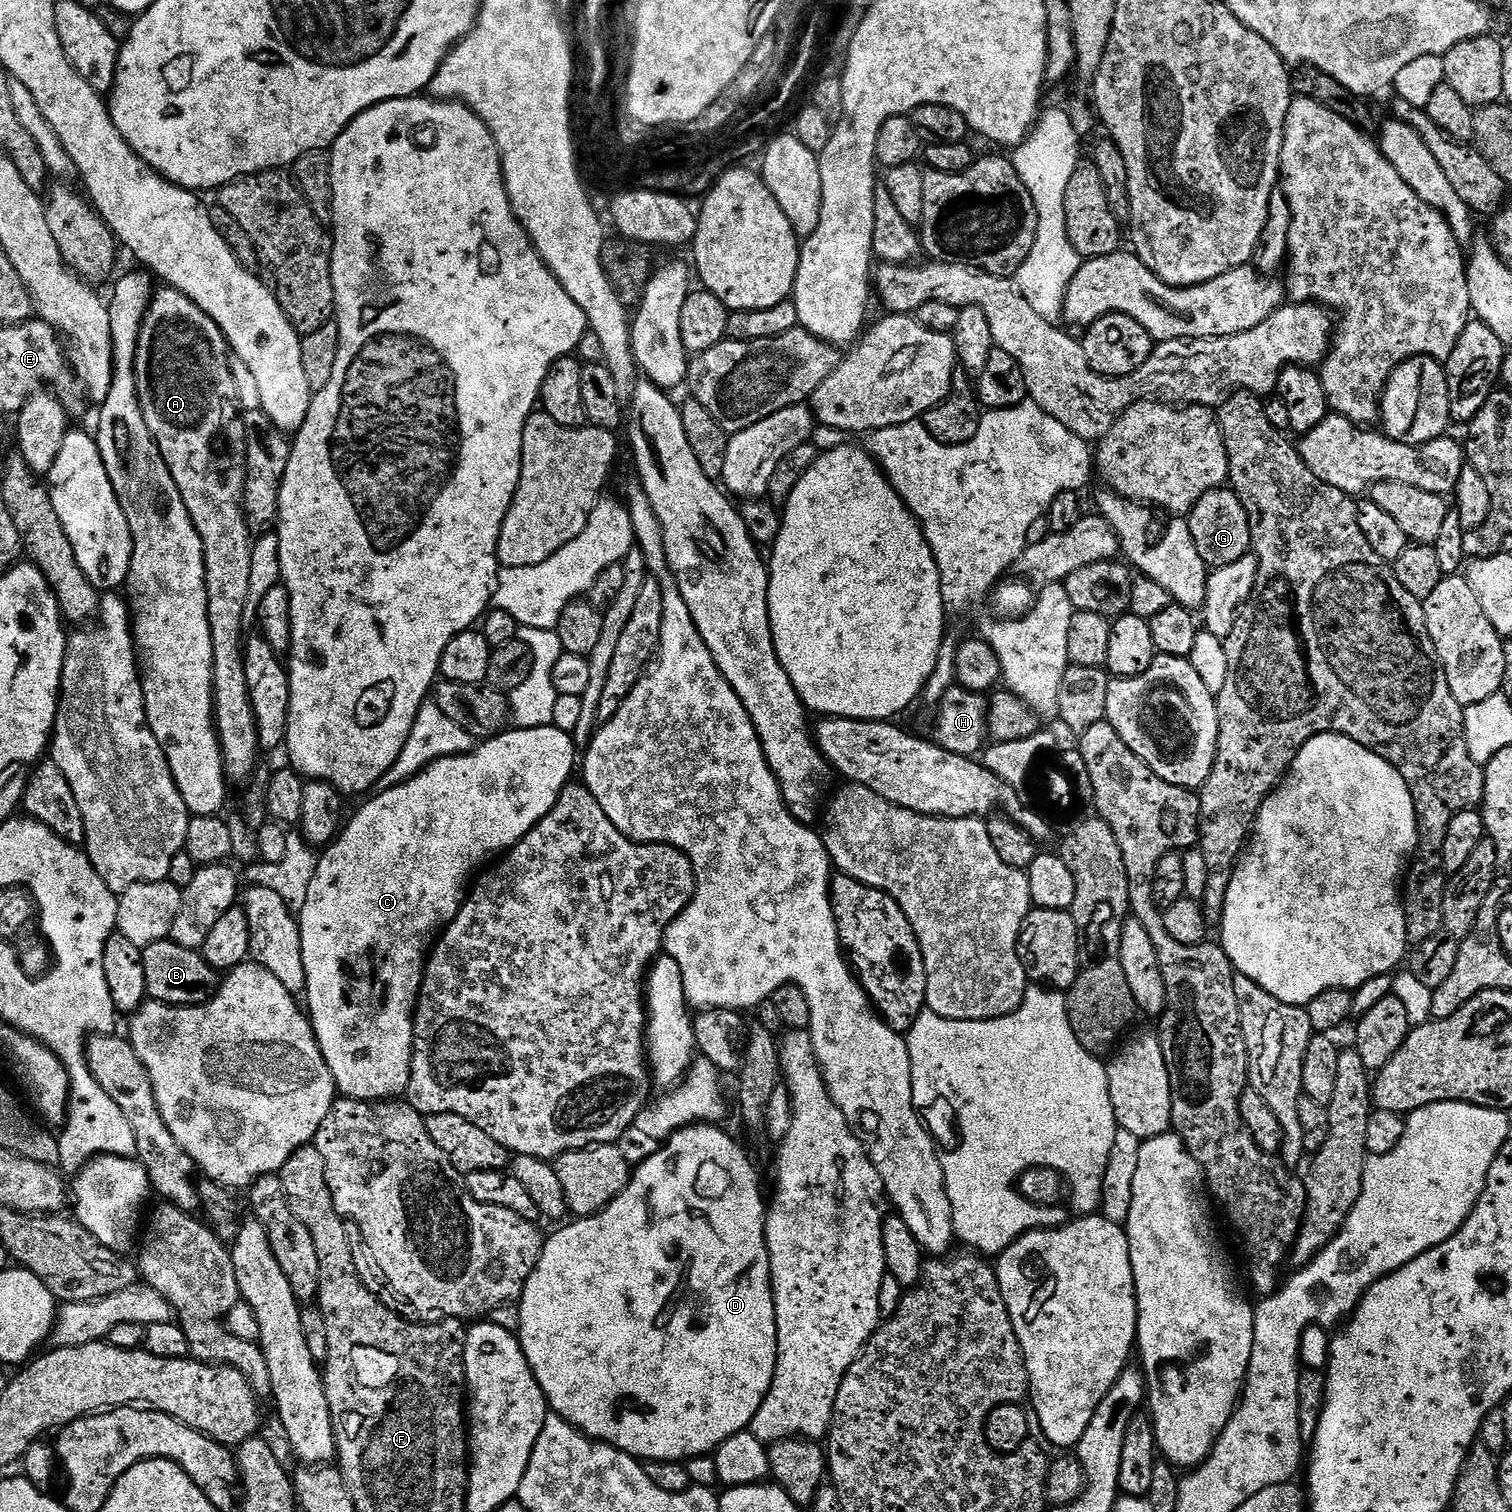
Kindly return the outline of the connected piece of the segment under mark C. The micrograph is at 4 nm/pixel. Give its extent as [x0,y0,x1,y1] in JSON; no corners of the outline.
[298,726,578,1102]

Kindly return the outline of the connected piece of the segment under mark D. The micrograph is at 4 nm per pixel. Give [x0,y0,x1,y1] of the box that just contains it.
[518,1123,776,1462]

